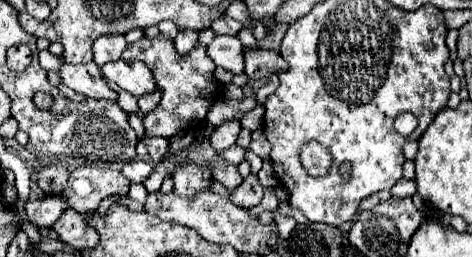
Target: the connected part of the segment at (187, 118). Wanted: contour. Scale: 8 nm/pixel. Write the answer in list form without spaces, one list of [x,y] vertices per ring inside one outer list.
[[[159,34],[157,38],[145,38],[143,36],[141,40],[137,40],[135,44],[129,44],[125,48],[121,58],[145,62],[151,68],[157,86],[161,88],[163,96],[161,96],[159,106],[153,112],[143,116],[147,136],[171,138],[173,134],[179,134],[179,132],[199,130],[205,124],[205,116],[207,116],[209,108],[213,106],[213,102],[221,100],[223,88],[213,76],[215,64],[213,64],[213,60],[209,60],[205,46],[201,46],[201,44],[195,44],[191,52],[181,56],[175,50],[173,40],[165,38],[163,34]]]

